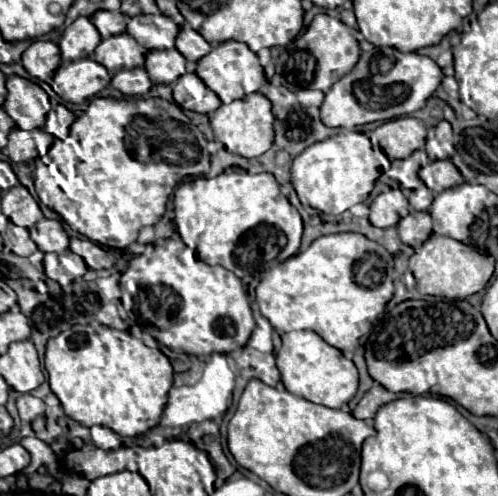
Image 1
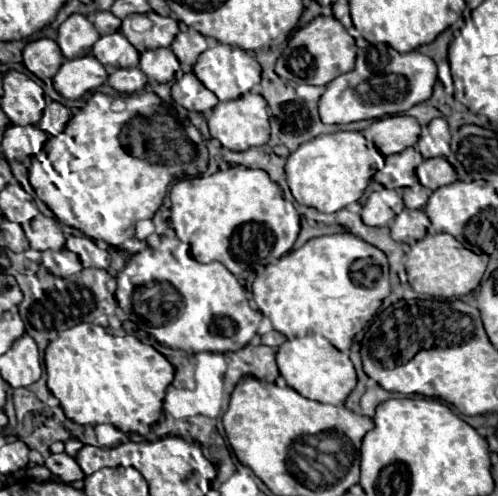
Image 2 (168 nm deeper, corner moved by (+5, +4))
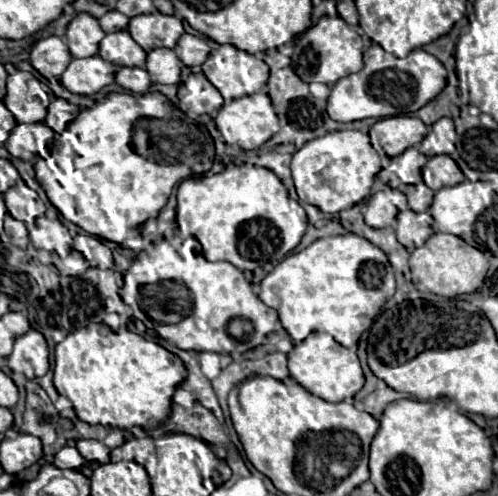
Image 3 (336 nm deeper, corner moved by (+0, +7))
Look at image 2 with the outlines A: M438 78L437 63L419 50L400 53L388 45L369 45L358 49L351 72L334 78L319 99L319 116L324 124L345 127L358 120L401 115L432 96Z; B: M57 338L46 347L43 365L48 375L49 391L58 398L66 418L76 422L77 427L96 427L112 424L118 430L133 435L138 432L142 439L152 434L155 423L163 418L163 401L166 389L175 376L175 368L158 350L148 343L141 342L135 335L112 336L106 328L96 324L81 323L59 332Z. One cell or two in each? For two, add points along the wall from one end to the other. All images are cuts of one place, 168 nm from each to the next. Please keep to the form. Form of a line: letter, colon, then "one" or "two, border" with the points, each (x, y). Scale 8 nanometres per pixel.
A: one
B: one

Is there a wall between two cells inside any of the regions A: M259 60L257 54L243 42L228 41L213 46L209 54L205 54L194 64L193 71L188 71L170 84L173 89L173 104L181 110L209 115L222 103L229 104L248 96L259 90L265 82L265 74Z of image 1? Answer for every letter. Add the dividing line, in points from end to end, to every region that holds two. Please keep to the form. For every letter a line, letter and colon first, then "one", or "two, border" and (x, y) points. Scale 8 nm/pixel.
A: two, border (193, 71), (216, 95), (221, 103)

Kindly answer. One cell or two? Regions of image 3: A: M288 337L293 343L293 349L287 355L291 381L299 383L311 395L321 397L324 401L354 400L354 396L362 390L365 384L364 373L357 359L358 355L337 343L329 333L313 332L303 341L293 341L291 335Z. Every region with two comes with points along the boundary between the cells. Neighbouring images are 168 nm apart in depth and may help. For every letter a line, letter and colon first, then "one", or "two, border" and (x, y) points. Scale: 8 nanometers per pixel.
A: one

